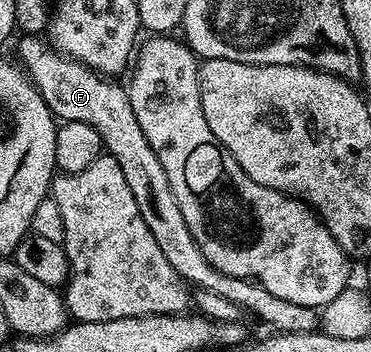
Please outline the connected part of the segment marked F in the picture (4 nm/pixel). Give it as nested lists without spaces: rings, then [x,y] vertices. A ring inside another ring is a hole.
[[[24,33],[19,42],[19,58],[18,61],[21,63],[22,69],[25,71],[28,78],[31,79],[32,84],[34,84],[38,90],[39,95],[45,100],[45,104],[51,110],[51,113],[55,115],[56,119],[62,120],[63,122],[84,122],[92,126],[96,132],[101,136],[103,141],[103,149],[106,153],[109,153],[115,157],[117,164],[121,164],[121,176],[125,176],[125,184],[129,184],[129,192],[133,192],[133,200],[137,200],[137,208],[141,208],[141,216],[145,220],[145,224],[149,224],[149,232],[153,232],[153,240],[157,240],[157,245],[161,248],[161,252],[165,252],[165,260],[169,260],[169,264],[173,264],[173,268],[178,272],[179,277],[183,279],[184,282],[190,284],[192,287],[207,288],[210,292],[215,292],[219,296],[225,297],[227,300],[231,300],[233,304],[240,306],[243,312],[248,315],[256,314],[263,322],[268,322],[272,327],[272,331],[281,334],[310,334],[320,325],[321,318],[317,313],[316,307],[314,306],[302,306],[301,304],[293,304],[289,300],[281,300],[281,296],[273,296],[273,292],[269,292],[265,287],[263,287],[260,282],[256,282],[250,278],[238,278],[237,276],[229,276],[228,274],[223,274],[217,268],[213,268],[213,264],[209,264],[209,260],[205,260],[205,256],[201,252],[201,248],[197,244],[197,240],[189,232],[189,224],[185,224],[185,216],[181,216],[181,208],[177,204],[175,199],[175,194],[171,191],[171,185],[169,184],[169,176],[165,176],[165,168],[161,168],[161,160],[157,160],[157,152],[153,152],[153,148],[149,144],[149,140],[145,140],[145,132],[141,132],[141,124],[137,124],[137,116],[133,116],[133,104],[129,104],[129,96],[127,95],[126,89],[121,85],[118,86],[118,81],[112,80],[106,74],[99,74],[93,68],[89,68],[85,64],[81,64],[75,58],[70,58],[67,54],[60,54],[50,42],[47,41],[46,37],[40,36],[39,34],[26,34]]]

